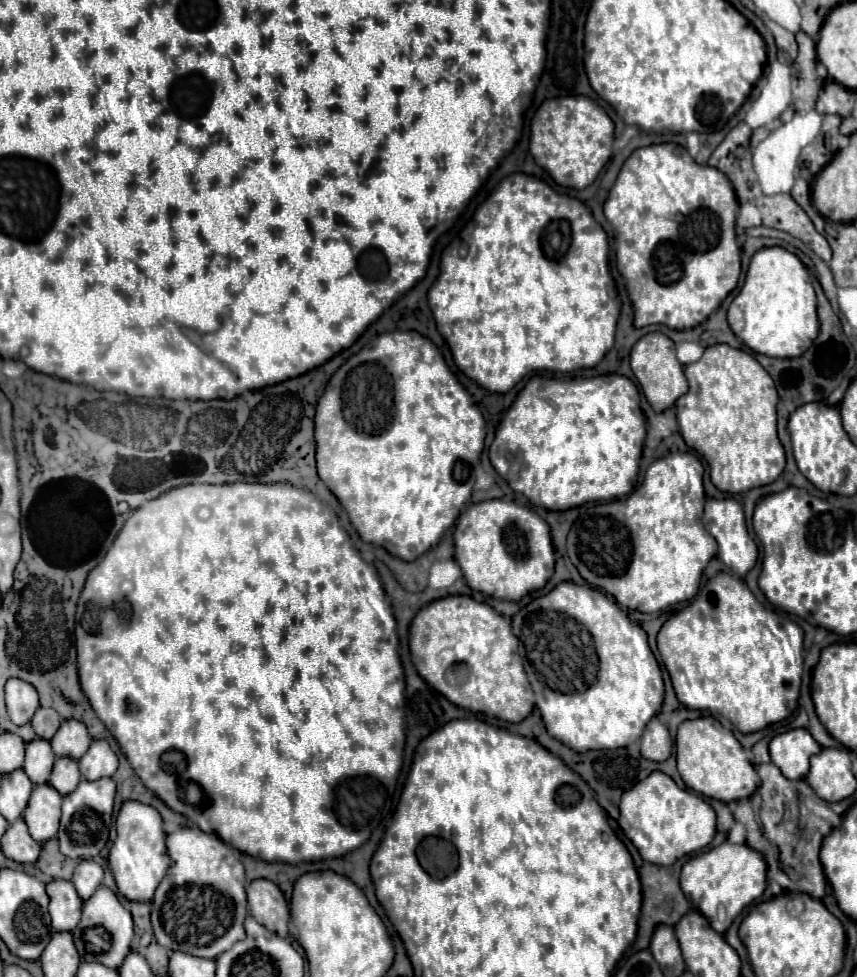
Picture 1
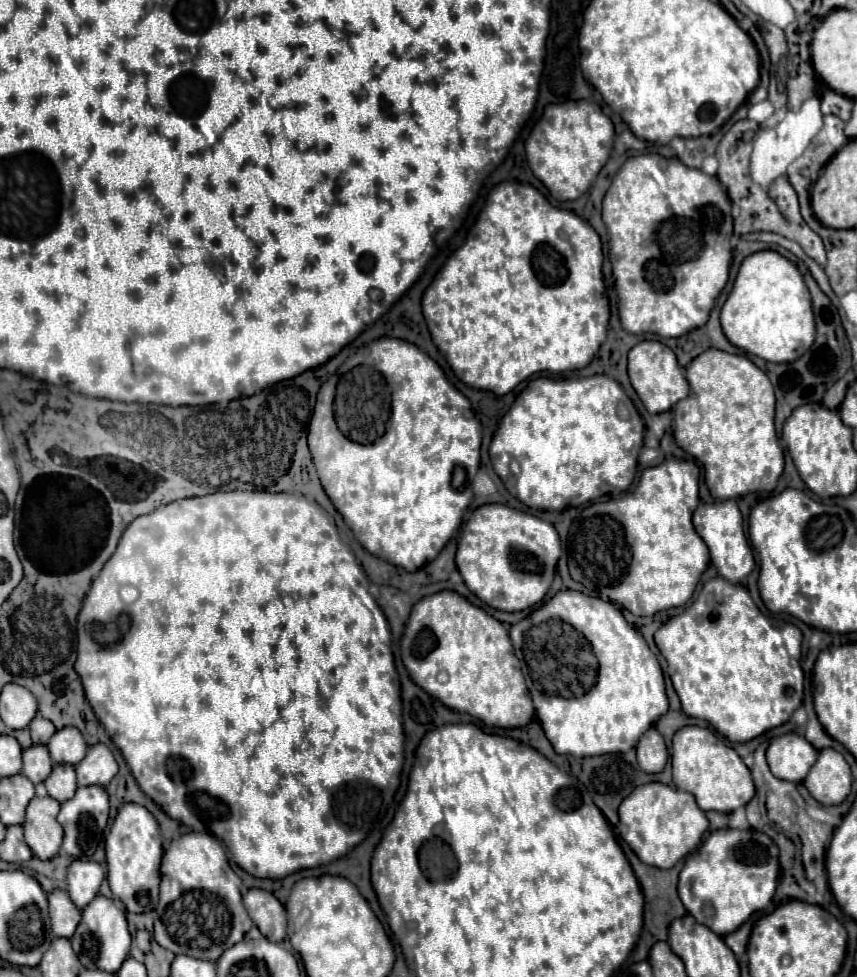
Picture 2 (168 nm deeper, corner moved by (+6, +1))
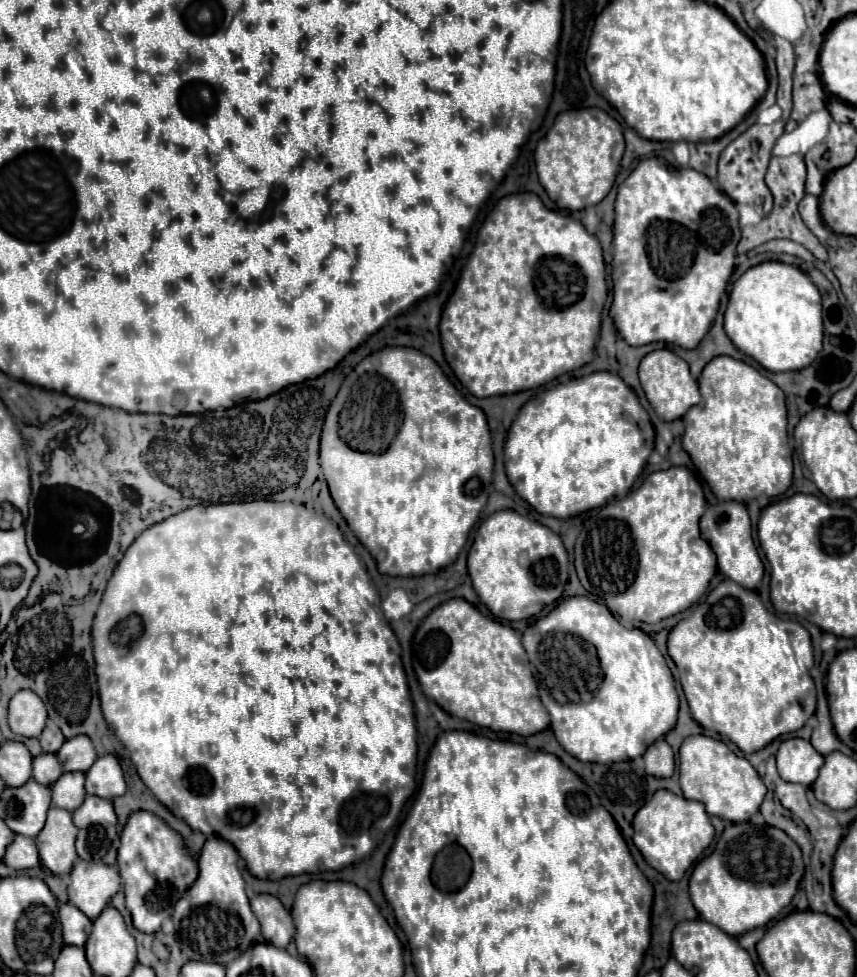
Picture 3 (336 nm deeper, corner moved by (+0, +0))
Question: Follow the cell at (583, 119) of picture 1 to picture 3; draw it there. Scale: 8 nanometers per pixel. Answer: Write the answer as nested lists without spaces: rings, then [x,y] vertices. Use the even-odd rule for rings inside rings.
[[[600,108],[566,110],[538,142],[534,152],[540,184],[560,208],[582,210],[598,204],[612,188],[624,152],[622,126]]]

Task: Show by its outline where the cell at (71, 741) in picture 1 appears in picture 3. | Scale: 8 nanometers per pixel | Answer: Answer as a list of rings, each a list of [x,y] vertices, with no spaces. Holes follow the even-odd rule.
[[[80,734],[76,738],[68,738],[64,742],[64,746],[56,752],[56,756],[60,758],[64,770],[86,772],[92,766],[92,762],[96,760],[96,750],[94,750],[90,738],[84,738],[84,734]]]

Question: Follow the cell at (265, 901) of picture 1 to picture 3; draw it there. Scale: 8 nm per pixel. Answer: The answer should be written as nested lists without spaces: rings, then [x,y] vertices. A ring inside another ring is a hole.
[[[258,894],[250,906],[262,924],[264,940],[276,948],[286,948],[294,936],[294,920],[282,902],[272,894]]]

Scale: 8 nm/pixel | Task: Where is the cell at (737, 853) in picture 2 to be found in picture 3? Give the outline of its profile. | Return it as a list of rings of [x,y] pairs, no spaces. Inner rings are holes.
[[[748,822],[726,824],[724,834],[718,840],[714,852],[704,856],[696,864],[696,868],[690,876],[690,898],[702,920],[712,922],[714,926],[720,926],[720,930],[724,930],[730,936],[740,936],[748,930],[766,926],[770,920],[774,920],[780,914],[780,910],[796,894],[802,874],[804,874],[804,862],[802,862],[800,848],[782,830],[772,828],[772,826],[758,828]]]

